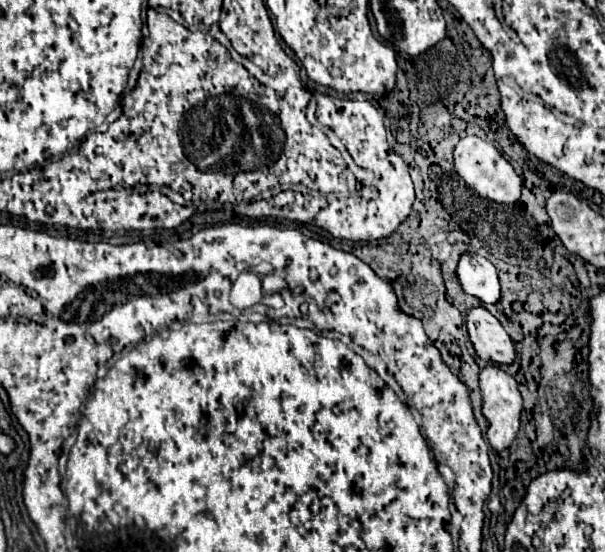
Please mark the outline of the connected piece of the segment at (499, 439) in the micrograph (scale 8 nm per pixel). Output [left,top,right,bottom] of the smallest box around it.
[479,366,523,453]

